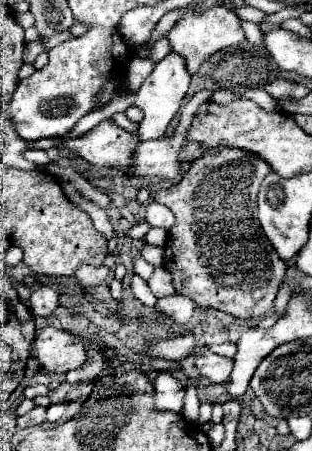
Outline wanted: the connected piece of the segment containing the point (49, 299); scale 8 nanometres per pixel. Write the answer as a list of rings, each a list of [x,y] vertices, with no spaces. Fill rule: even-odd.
[[[42,285],[36,289],[30,297],[30,311],[34,317],[46,317],[52,315],[54,309],[60,305],[60,291],[50,285]]]

